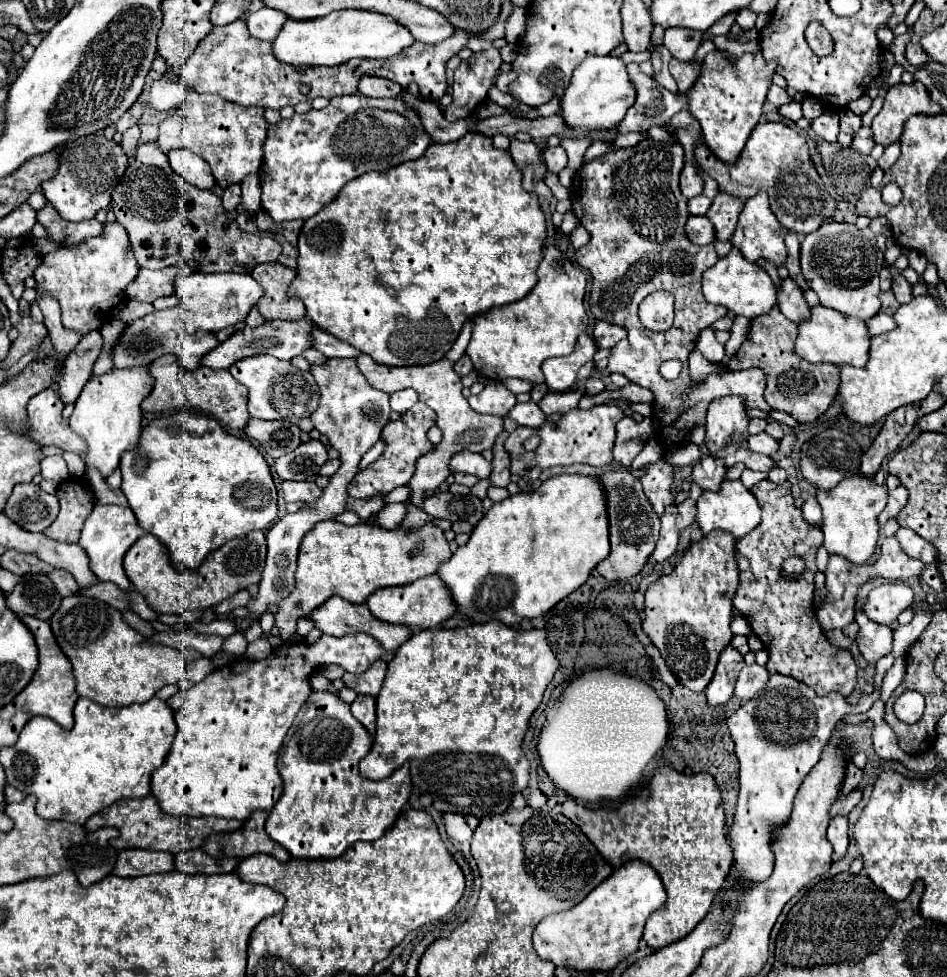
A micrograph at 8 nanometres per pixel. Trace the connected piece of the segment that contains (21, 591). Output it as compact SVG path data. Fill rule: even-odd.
M28 573L14 587L12 593L6 595L6 605L18 615L32 615L36 619L48 621L54 611L60 607L62 597L58 595L52 581L42 573Z

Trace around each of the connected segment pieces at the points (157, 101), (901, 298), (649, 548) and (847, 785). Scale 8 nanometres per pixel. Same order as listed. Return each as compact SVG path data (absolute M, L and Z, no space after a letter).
M156 79L148 89L148 105L156 111L172 111L184 105L188 95L188 87L184 83L176 83L170 79Z
M892 273L892 291L898 303L908 303L912 299L912 285L900 273Z
M626 469L606 471L598 475L598 481L606 493L606 511L608 511L608 521L610 521L612 551L604 561L596 565L596 571L606 581L620 581L620 579L634 577L636 573L640 573L646 559L654 551L658 531L660 531L660 517L652 511L652 505L646 499L642 485L634 473Z
M848 763L848 765L846 765L846 771L844 771L844 781L842 781L840 797L846 795L846 793L850 793L852 789L856 789L858 783L860 783L860 779L862 779L862 771L860 771L854 763Z

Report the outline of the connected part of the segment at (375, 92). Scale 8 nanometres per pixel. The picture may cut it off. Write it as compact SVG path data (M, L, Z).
M364 75L364 79L360 79L358 83L358 91L368 97L396 97L402 91L402 87L382 77Z

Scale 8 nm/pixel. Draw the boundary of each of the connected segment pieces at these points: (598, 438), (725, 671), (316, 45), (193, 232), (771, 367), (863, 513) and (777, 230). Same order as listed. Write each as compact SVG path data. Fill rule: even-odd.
M594 405L590 409L576 407L568 413L564 413L558 421L546 421L538 429L516 427L516 431L510 433L510 437L504 443L504 447L510 455L510 471L514 475L536 481L536 477L540 477L540 473L544 469L554 467L554 465L570 467L576 463L584 463L590 467L604 467L608 463L612 463L612 445L614 445L614 437L616 437L616 423L622 417L624 417L624 411L616 405ZM530 433L538 433L542 441L536 451L528 453L522 447L520 435L530 435Z
M728 645L720 653L714 679L710 681L710 685L704 691L708 697L708 705L712 705L712 707L726 705L732 699L734 685L736 685L736 679L738 679L738 673L742 667L744 667L742 655L732 645Z
M336 11L322 19L310 21L294 21L288 19L280 29L278 37L272 41L272 53L280 63L288 63L294 67L334 67L346 63L354 57L372 57L386 59L400 53L414 41L410 31L390 19L388 15L372 13L372 11Z
M156 143L138 145L136 157L130 161L124 171L120 183L112 191L112 211L116 221L128 231L132 253L140 267L148 269L164 269L178 263L188 263L194 271L202 273L252 273L252 269L260 263L276 261L282 247L272 237L256 237L252 233L244 233L238 229L236 221L228 219L226 211L220 205L220 197L210 191L196 189L188 185L180 175L176 175L168 163L168 157L158 149Z
M778 307L770 313L752 319L750 331L738 353L728 361L730 369L758 367L766 373L764 399L772 409L786 411L798 423L808 423L820 417L836 397L838 391L838 367L832 363L808 363L794 353L794 339L798 325L788 321Z
M858 473L840 481L832 491L818 491L816 499L824 515L822 531L826 551L830 555L842 555L852 563L866 563L876 549L880 529L876 517L882 513L888 501L886 485L876 483L874 477L864 477Z
M764 191L756 193L754 197L750 197L746 203L744 203L744 209L740 213L740 219L738 219L738 225L736 225L736 231L730 239L730 243L742 251L742 255L748 259L748 261L758 261L760 257L766 257L770 261L774 261L776 265L784 263L786 261L786 247L784 247L784 237L786 237L788 229L784 229L778 219L774 217L772 209L770 209L770 203L768 203L768 195Z

